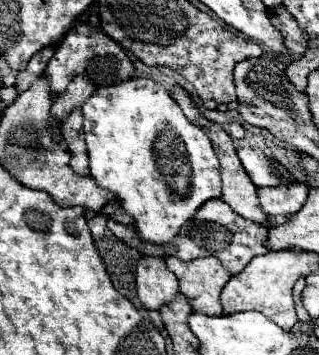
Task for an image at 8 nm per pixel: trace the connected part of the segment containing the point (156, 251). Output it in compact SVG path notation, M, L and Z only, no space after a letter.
M213 198L209 202L205 202L201 206L201 210L197 210L195 218L191 220L189 228L185 226L183 228L183 234L179 234L171 244L165 244L165 246L157 246L157 244L149 244L149 242L143 242L137 234L135 234L135 228L133 226L125 226L125 224L119 224L115 220L109 220L107 226L111 228L111 232L123 240L125 244L129 244L131 248L139 250L143 256L157 256L157 258L163 258L163 256L177 256L179 260L183 262L189 262L189 260L195 260L195 258L201 258L201 256L215 256L221 260L223 268L231 274L237 274L241 272L249 260L253 256L259 256L259 254L267 254L267 234L269 230L263 226L263 224L255 224L251 220L245 220L241 218L237 212L233 212L221 198Z

